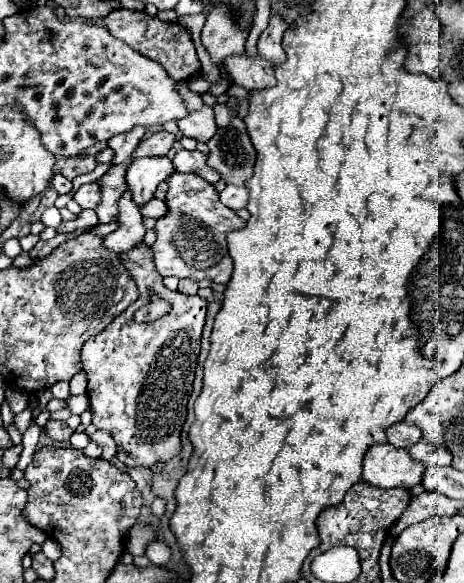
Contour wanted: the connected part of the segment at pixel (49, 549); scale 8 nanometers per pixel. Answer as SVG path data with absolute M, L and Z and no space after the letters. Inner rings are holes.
M48 537L48 541L42 545L42 553L44 553L48 559L56 561L56 559L62 555L62 547L60 547L60 543L58 543L56 539Z

